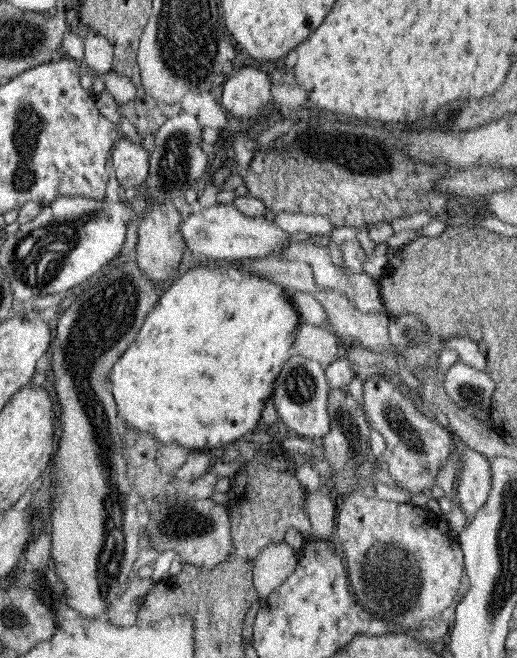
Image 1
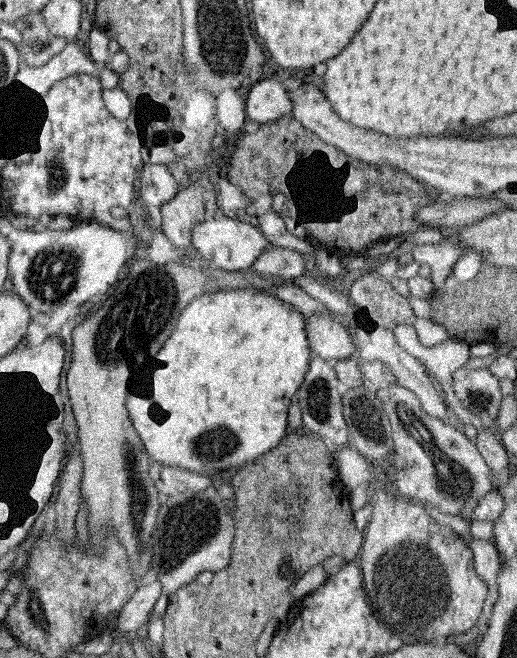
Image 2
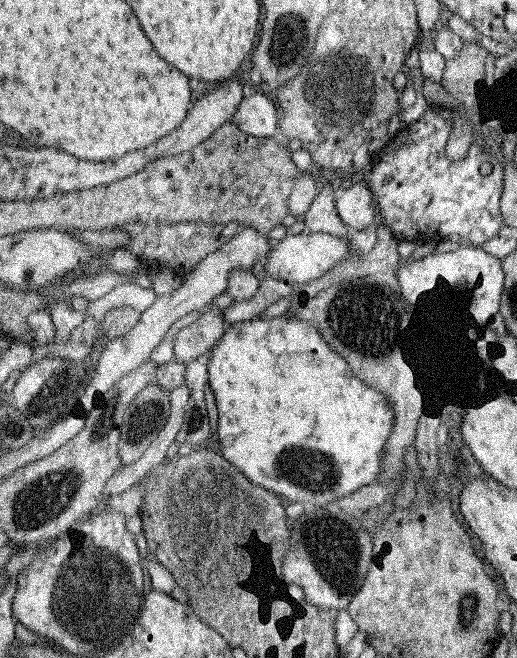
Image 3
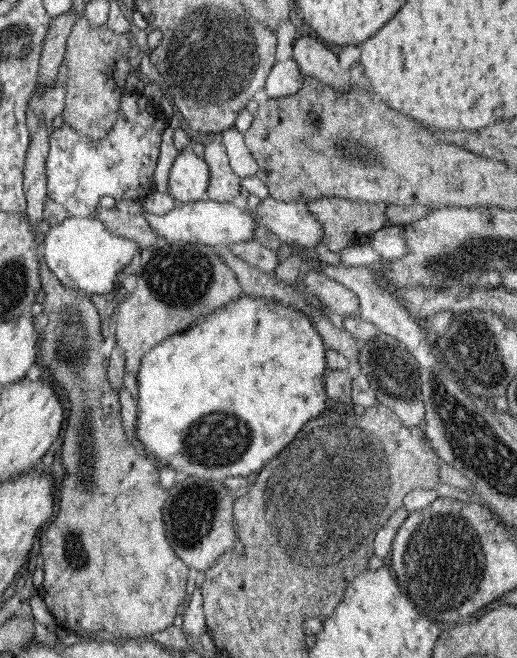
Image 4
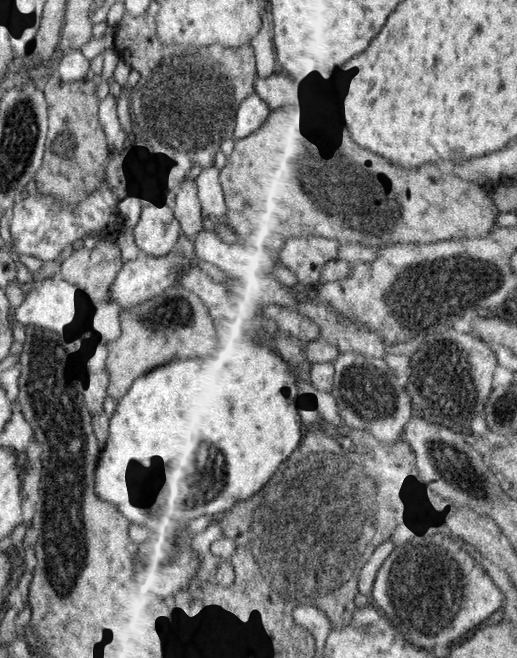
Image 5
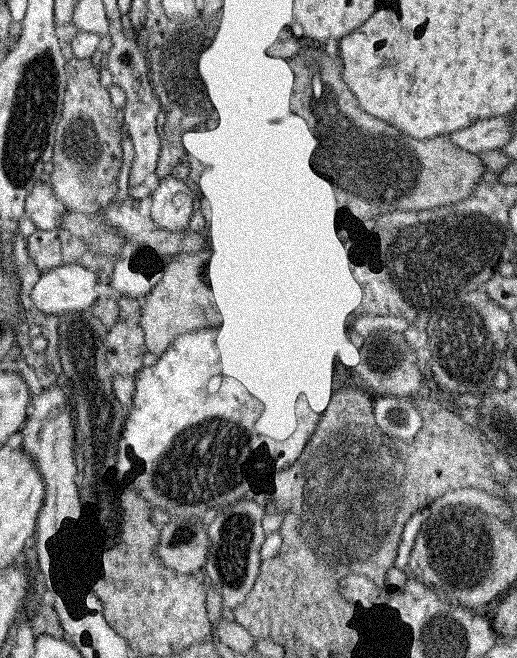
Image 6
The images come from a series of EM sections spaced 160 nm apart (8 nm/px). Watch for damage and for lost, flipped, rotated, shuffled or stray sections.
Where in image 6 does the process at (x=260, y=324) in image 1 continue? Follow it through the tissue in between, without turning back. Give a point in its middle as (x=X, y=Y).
(x=225, y=407)

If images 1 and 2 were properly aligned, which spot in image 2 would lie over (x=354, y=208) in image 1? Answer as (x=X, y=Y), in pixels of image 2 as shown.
(x=378, y=219)

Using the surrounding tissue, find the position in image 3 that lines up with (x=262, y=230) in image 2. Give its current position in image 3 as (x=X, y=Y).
(x=250, y=245)

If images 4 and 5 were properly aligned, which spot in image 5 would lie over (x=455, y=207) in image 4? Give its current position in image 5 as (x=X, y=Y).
(x=430, y=233)

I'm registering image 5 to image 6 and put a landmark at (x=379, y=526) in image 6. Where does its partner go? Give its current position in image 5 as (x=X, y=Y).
(x=347, y=560)

